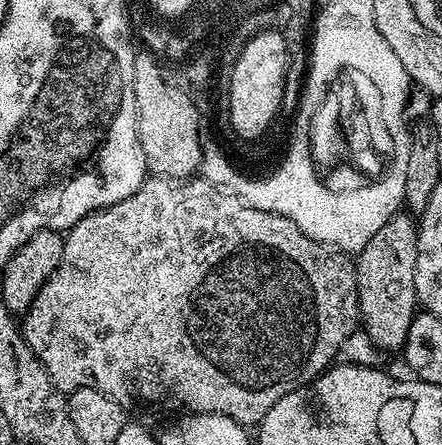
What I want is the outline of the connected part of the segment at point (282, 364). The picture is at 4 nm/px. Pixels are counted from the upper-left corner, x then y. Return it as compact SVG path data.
M146 176L145 182L141 184L139 191L135 191L135 195L131 195L106 209L97 209L94 213L87 214L83 219L79 219L79 223L75 223L67 230L64 239L63 259L59 259L59 267L55 267L53 274L43 283L39 295L35 295L31 307L23 314L23 320L20 322L19 328L33 354L43 363L43 367L55 383L55 387L66 395L72 393L74 389L93 387L103 391L103 395L115 399L115 403L122 405L126 411L133 411L133 409L181 409L177 411L184 411L186 414L222 413L231 419L235 419L241 425L253 427L261 422L263 415L267 415L267 411L271 411L271 407L275 407L275 403L279 403L279 399L283 399L283 395L308 385L319 374L330 368L334 364L335 358L340 354L341 345L352 333L358 332L359 329L361 308L357 298L357 267L356 264L351 263L350 254L343 253L340 249L324 245L322 241L316 241L307 235L303 235L303 231L299 231L299 227L295 227L295 223L291 223L291 219L287 219L283 215L268 213L262 209L252 209L250 205L244 204L237 194L226 191L219 185L212 185L211 182L204 179Z

